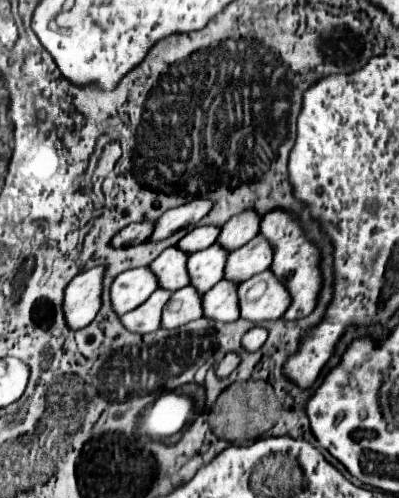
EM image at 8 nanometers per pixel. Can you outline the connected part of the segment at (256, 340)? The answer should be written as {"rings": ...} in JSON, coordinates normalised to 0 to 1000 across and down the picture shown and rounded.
{"rings":[[[642,653],[642,657],[632,657],[632,661],[607,677],[607,693],[612,693],[622,705],[642,705],[642,701],[652,701],[652,697],[662,693],[667,677],[672,677],[672,661]]]}

